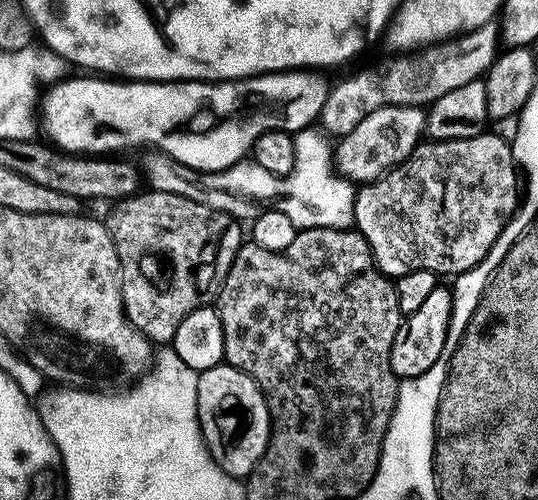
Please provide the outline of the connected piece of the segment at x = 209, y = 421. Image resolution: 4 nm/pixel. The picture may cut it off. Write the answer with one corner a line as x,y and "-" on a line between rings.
227,363
203,370
197,376
196,382
198,383
196,414
200,420
200,436
208,444
210,455
231,477
247,478
262,459
268,446
268,408
262,391
256,386
256,381
252,377
247,377
240,369
235,369
233,365

